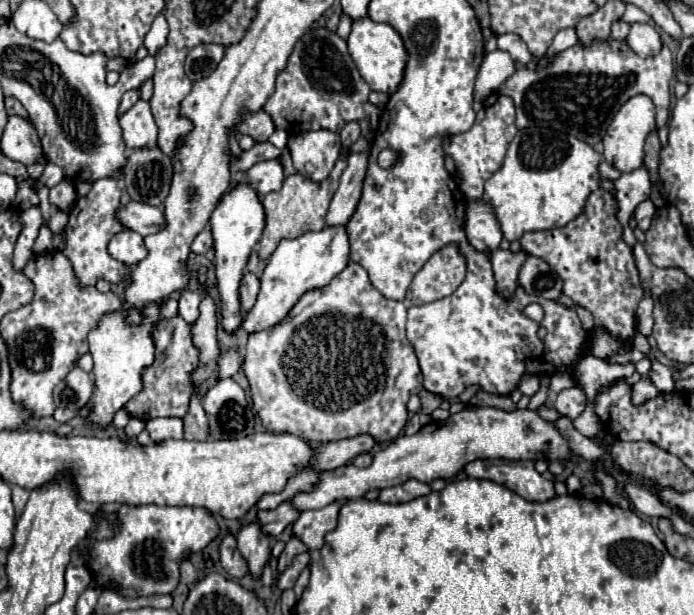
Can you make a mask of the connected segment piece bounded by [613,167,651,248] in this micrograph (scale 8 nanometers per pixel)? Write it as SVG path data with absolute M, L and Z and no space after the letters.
M639 167L631 173L621 173L621 177L613 181L613 185L615 185L617 219L623 223L623 240L633 248L637 240L629 227L629 217L633 215L635 207L643 199L649 199L649 193L651 193L649 173L645 167Z

